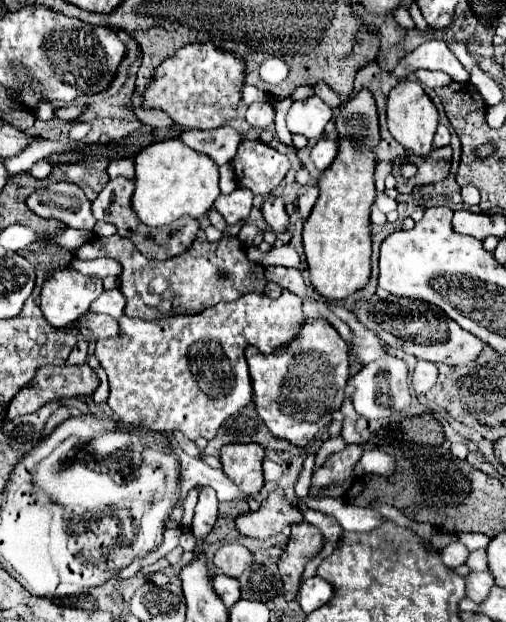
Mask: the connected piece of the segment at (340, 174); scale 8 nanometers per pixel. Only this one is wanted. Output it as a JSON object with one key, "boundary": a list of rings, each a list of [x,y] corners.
{"boundary":[[[367,89],[359,91],[353,101],[345,101],[333,113],[337,117],[341,157],[319,179],[319,199],[303,225],[303,251],[313,289],[327,301],[343,301],[363,289],[371,277],[369,211],[377,195],[373,183],[373,147],[379,141],[379,123],[375,101]]]}

